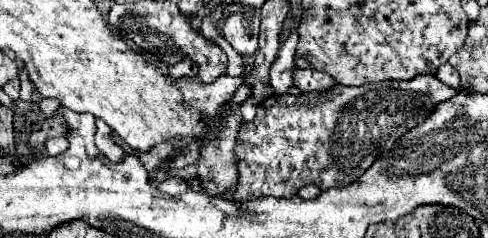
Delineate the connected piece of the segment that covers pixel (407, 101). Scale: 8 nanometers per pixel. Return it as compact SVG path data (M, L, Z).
M418 75L410 81L382 81L364 83L358 87L334 85L322 93L302 95L270 95L258 105L254 121L242 123L238 135L238 189L234 191L236 201L252 201L262 195L290 199L298 195L304 185L318 185L322 191L330 187L346 187L362 175L380 153L390 151L404 131L422 123L436 103L442 103L456 95L452 87L440 83L434 75Z

